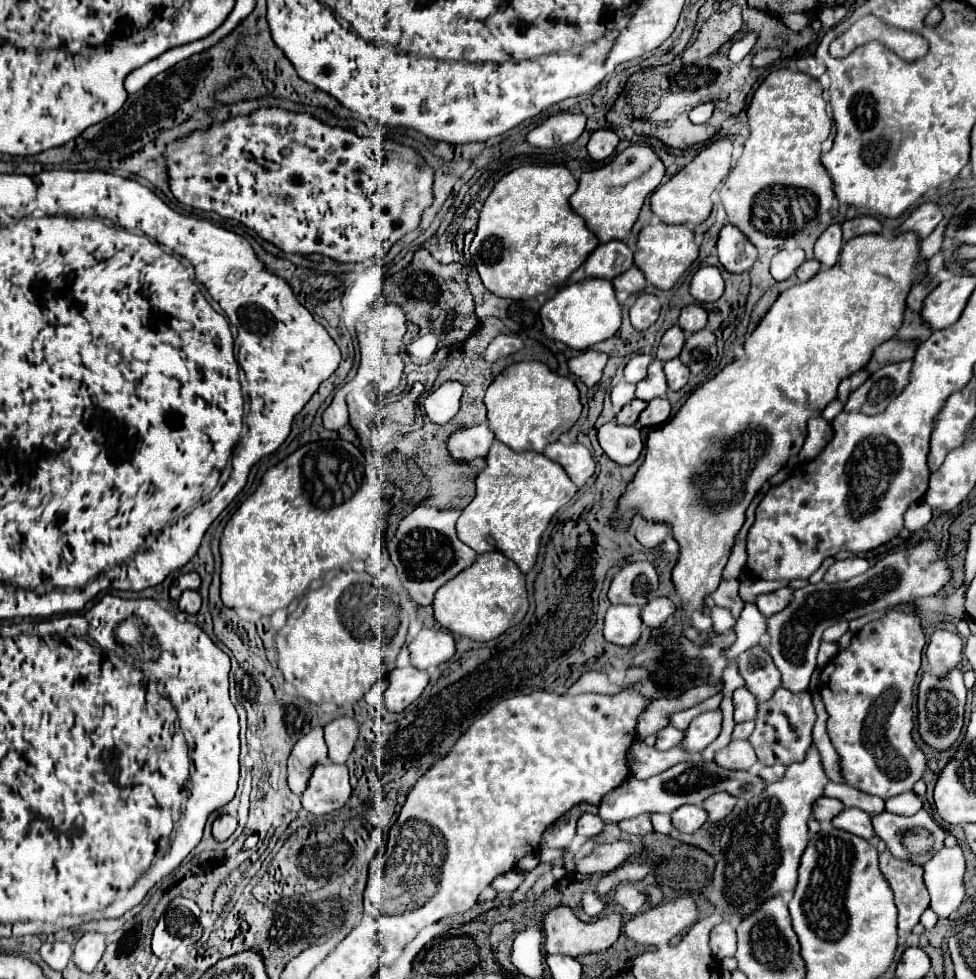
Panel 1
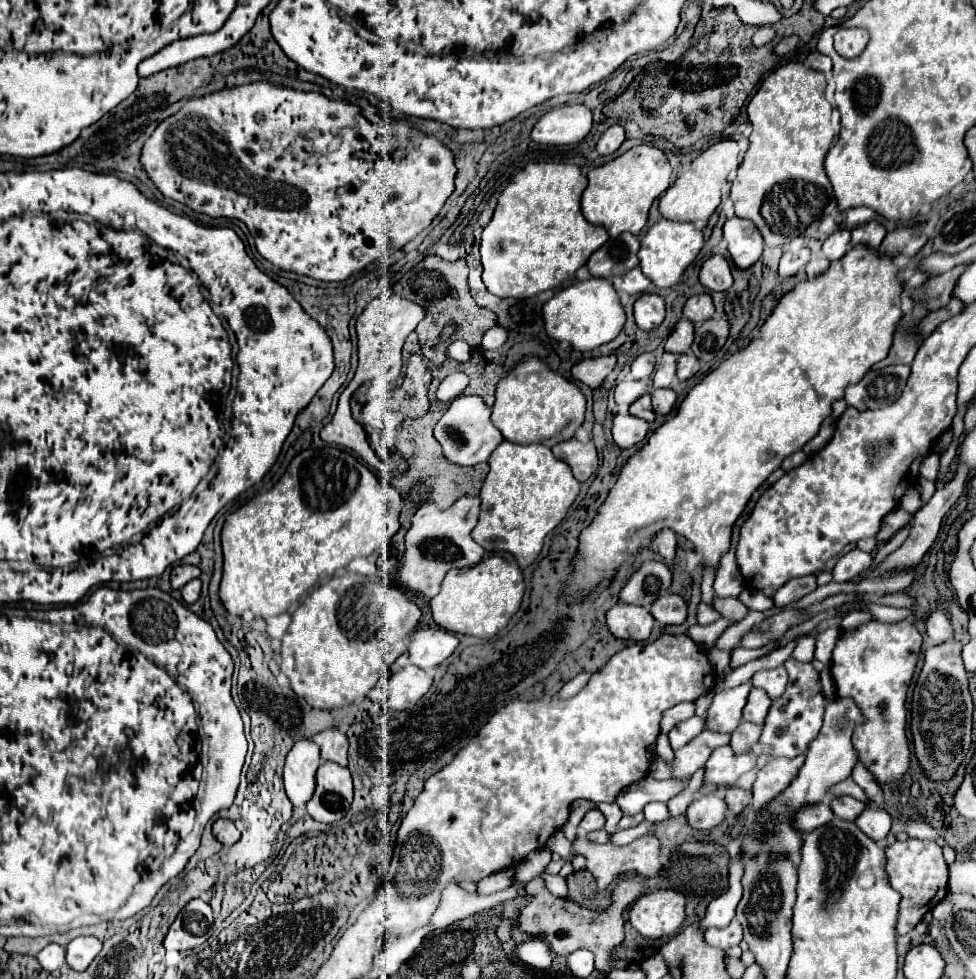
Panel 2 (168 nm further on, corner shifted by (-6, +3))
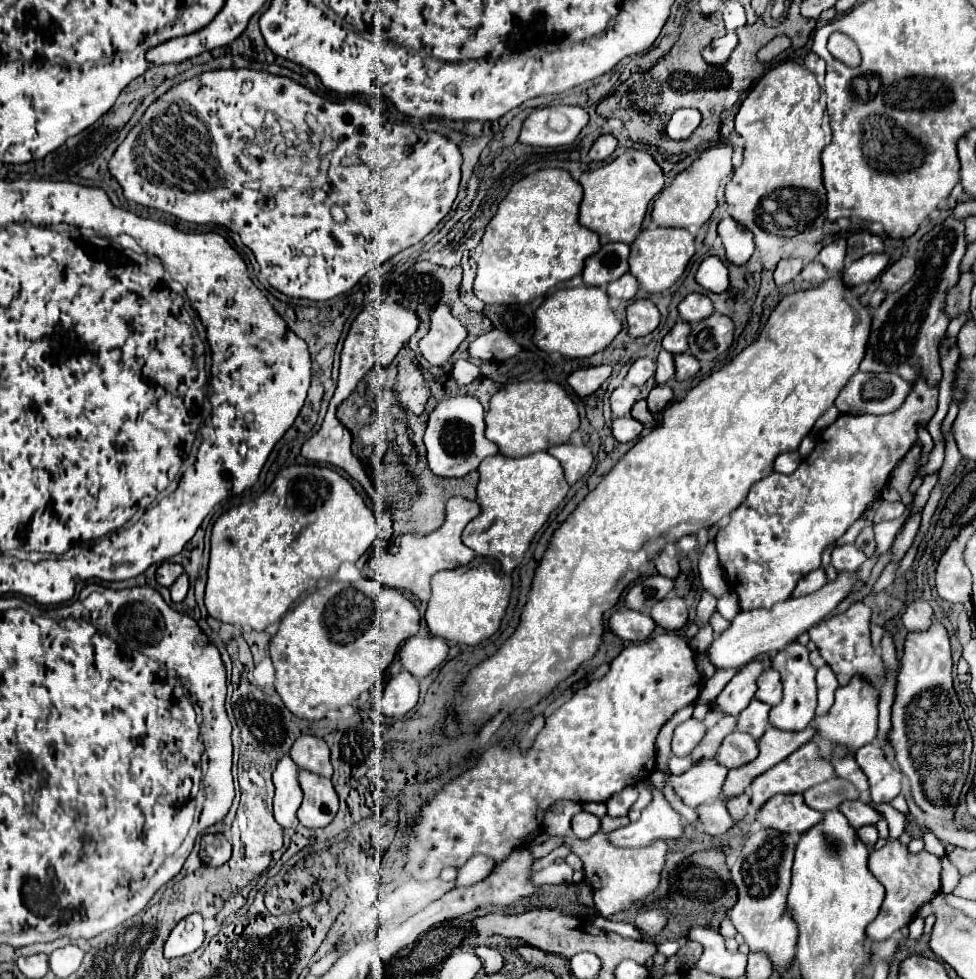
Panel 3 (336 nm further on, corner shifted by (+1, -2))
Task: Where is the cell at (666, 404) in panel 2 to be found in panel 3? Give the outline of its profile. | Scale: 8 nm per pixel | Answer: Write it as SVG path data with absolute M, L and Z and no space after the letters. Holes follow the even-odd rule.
M655 386L651 392L649 392L649 396L647 396L647 404L649 404L649 410L651 412L661 412L671 400L675 398L675 392L673 392L673 388L669 388L669 386Z

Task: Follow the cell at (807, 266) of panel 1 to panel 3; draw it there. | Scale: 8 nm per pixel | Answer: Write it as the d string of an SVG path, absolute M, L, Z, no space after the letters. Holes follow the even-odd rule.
M817 260L809 262L809 264L803 268L801 276L803 276L803 280L807 280L807 282L813 284L813 286L819 286L819 284L823 284L823 282L829 278L827 270L825 270Z

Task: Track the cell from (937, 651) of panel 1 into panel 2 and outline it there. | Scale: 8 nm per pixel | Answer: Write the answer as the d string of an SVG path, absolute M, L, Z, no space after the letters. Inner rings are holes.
M934 611L926 619L926 631L932 645L942 645L954 639L954 629L944 611Z

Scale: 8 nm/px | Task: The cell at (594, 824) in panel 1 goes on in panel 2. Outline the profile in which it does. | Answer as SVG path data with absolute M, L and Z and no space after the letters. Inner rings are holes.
M592 809L590 813L586 813L584 815L584 819L582 819L582 823L580 823L580 829L582 831L596 831L596 829L602 829L604 827L604 815L598 811L598 809Z

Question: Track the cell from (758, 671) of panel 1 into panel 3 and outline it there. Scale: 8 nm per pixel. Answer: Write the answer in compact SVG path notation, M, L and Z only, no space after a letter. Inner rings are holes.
M767 668L759 682L757 682L757 692L755 698L769 704L769 706L777 706L781 702L781 680L779 680L779 672L775 668Z

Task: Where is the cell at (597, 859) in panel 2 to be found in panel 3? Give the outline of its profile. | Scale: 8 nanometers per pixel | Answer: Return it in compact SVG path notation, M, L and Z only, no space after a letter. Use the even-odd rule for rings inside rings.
M597 832L587 840L579 840L573 836L565 838L565 844L573 848L573 852L581 858L585 868L585 884L593 890L595 908L601 916L611 916L623 910L629 910L637 902L643 902L651 896L661 880L661 872L667 860L667 844L655 842L655 846L647 848L621 848L613 846L605 832Z

